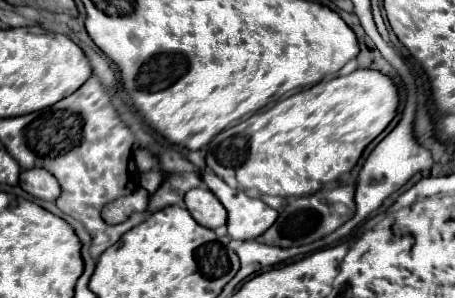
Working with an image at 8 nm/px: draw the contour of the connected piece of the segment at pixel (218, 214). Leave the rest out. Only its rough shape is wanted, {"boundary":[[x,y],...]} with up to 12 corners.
{"boundary":[[205,186],[185,194],[185,206],[205,228],[227,220],[223,204]]}

